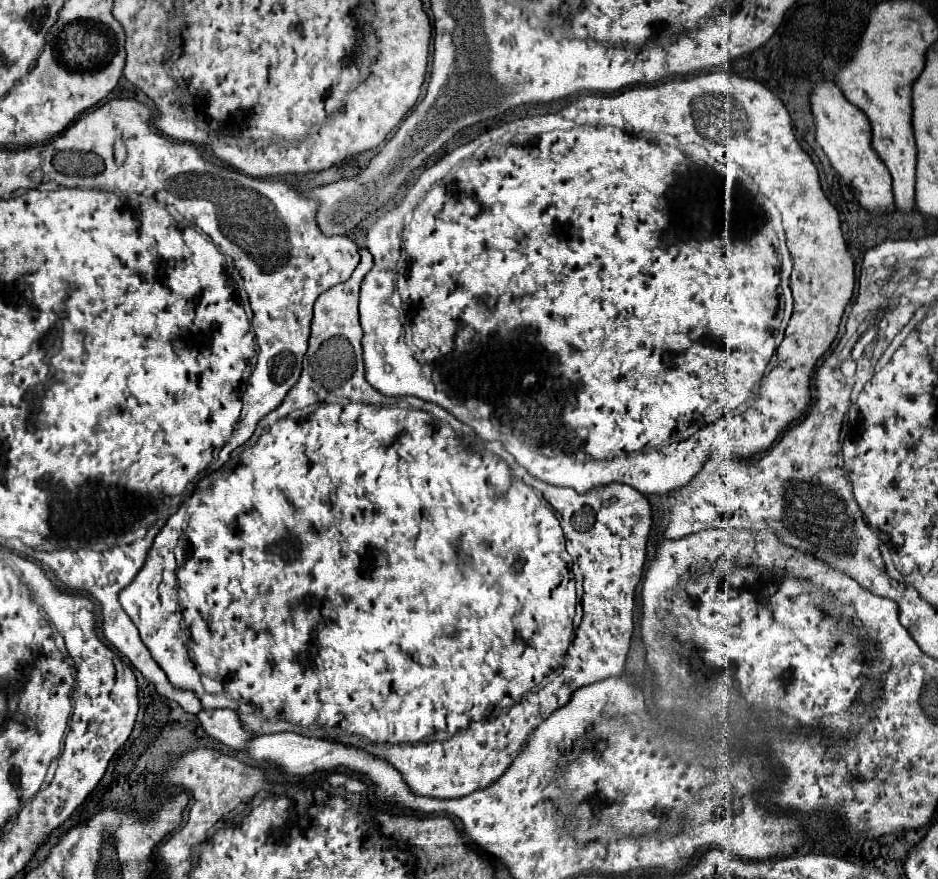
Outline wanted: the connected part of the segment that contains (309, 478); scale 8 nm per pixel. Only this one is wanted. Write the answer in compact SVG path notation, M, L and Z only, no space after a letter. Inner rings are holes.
M361 248L361 250L359 250L359 254L361 254L361 262L359 262L359 266L355 268L355 272L351 274L351 278L349 278L347 282L343 282L343 284L333 286L331 290L327 290L325 294L321 294L321 296L319 296L319 300L315 302L315 316L313 316L313 324L311 324L309 350L307 350L307 354L305 354L305 358L303 358L303 372L301 372L301 378L299 378L299 382L295 384L293 392L289 392L289 396L283 400L281 405L275 408L272 412L269 412L269 416L267 415L262 421L260 421L257 427L261 427L261 436L255 440L255 444L245 444L243 448L233 450L233 452L231 452L229 462L225 462L219 470L215 470L215 472L211 472L209 476L205 476L205 478L199 482L199 486L195 488L193 493L183 503L184 506L181 506L181 510L179 510L177 514L173 514L173 516L167 520L167 524L165 524L165 526L161 528L161 532L155 536L155 542L153 542L153 546L151 546L151 550L149 550L149 554L147 554L147 562L145 562L145 566L143 566L143 568L141 568L141 572L135 576L135 580L133 580L127 588L123 588L123 590L121 590L121 594L119 594L119 602L121 602L123 610L125 610L125 614L131 618L131 622L137 626L137 630L139 630L139 636L141 636L143 644L147 646L147 650L151 652L151 656L153 656L155 662L161 666L161 670L167 674L169 682L171 682L175 688L189 688L189 690L195 690L195 694L197 694L197 696L201 696L201 700L205 700L205 692L209 694L227 692L231 700L235 700L237 704L241 704L241 708L234 711L237 712L238 716L241 716L241 722L245 724L245 728L249 728L249 730L253 730L253 732L261 732L261 734L278 733L271 732L269 722L271 722L271 720L287 720L287 722L291 722L291 724L293 724L293 728L297 728L297 734L305 734L305 736L319 736L319 738L325 738L325 736L331 736L331 734L337 734L337 736L343 736L343 734L353 734L353 736L371 738L373 742L379 742L379 744L373 744L371 740L365 740L365 744L363 744L363 742L361 742L361 738L359 738L359 742L351 742L351 740L353 740L353 736L351 736L349 740L339 740L339 742L345 742L345 744L351 744L351 746L365 748L367 752L371 752L371 754L375 754L375 756L381 756L381 758L385 758L387 762L391 762L391 764L393 764L393 766L395 766L395 768L403 774L403 778L405 778L405 782L409 784L409 788L411 788L413 792L421 794L421 796L431 796L431 798L461 798L461 796L471 794L473 790L481 790L481 788L485 788L485 786L495 784L495 782L499 780L499 776L503 776L503 772L505 772L505 770L513 764L513 760L519 756L519 752L523 750L523 746L525 746L525 744L527 744L527 740L531 738L533 730L537 730L537 726L539 726L543 720L547 720L547 718L549 718L555 710L559 710L561 706L565 706L565 704L569 702L571 694L573 694L577 688L581 688L581 686L585 686L585 684L601 682L603 678L609 678L609 676L621 676L621 674L623 674L623 664L625 664L627 650L629 650L631 632L633 632L633 604L635 604L635 588L637 588L637 584L639 584L639 580L641 580L641 574L643 574L643 570L641 570L641 568L643 568L643 564L645 564L645 544L647 544L647 536L649 536L649 530L651 530L651 506L649 506L647 498L645 498L641 492L637 492L637 490L635 490L635 488L631 488L631 486L625 486L625 484L611 484L611 486L605 486L605 488L595 488L595 490L591 490L591 492L587 492L587 494L577 494L573 488L553 486L553 484L547 484L547 482L543 482L543 480L537 480L535 476L531 476L531 474L529 474L525 468L521 468L521 466L513 466L513 472L511 472L511 470L509 470L509 466L507 466L507 464L505 464L499 456L485 452L485 450L483 450L481 446L477 446L477 444L467 444L467 442L465 442L465 440L473 440L473 438L463 436L461 432L455 432L449 424L437 424L437 420L439 420L443 414L447 414L447 412L445 412L441 406L433 404L433 402L425 402L425 400L421 400L421 398L411 398L411 396L407 396L407 398L405 398L405 402L407 402L411 408L405 408L405 406L395 406L395 408L389 408L389 406L377 406L377 404L389 404L389 402L391 402L391 404L395 404L395 402L399 402L401 398L391 398L391 396L383 396L383 394L381 394L381 396L377 396L377 390L365 382L365 374L363 374L365 370L363 370L363 358L361 358L361 334L363 334L363 332L361 332L361 326L359 326L359 312L357 312L357 304L359 304L359 286L361 286L361 280L365 278L365 274L373 268L373 256L371 256L371 252L369 252L369 250L365 250L365 248ZM331 396L343 396L343 398L347 398L347 400L351 400L351 402L349 402L349 404L345 404L345 406L341 406L341 404L335 403ZM425 404L433 408L433 414L437 416L437 420L433 420L433 416L429 416L427 412L423 412L423 408L421 408L421 406L425 406ZM533 488L537 488L537 490L543 494L543 498L545 498L551 506L553 506L553 510L555 510L555 512L559 512L559 520L555 518L553 510L551 510L551 508L549 508L549 506L547 506L547 504L545 504L545 502L543 502L543 500L535 494L535 490L533 490ZM563 534L565 534L565 540L567 540L567 542L573 546L573 550L577 550L577 554L579 554L579 568L581 568L581 574L583 574L583 590L585 590L585 592L583 592L583 598L581 598L581 606L583 606L583 620L581 620L581 624L579 624L579 628L577 628L575 638L571 638L571 641L573 640L573 642L570 641L571 646L569 643L569 634L571 634L573 616L575 616L575 578L573 578L573 570L571 570L571 568L573 568L573 560L571 560L571 556L569 556L569 554L567 554L567 550L565 550L565 540L563 540ZM439 732L457 732L457 734L453 734L453 736L449 736L449 738L443 738L443 740L427 742L427 744L415 744L415 740L435 738Z

